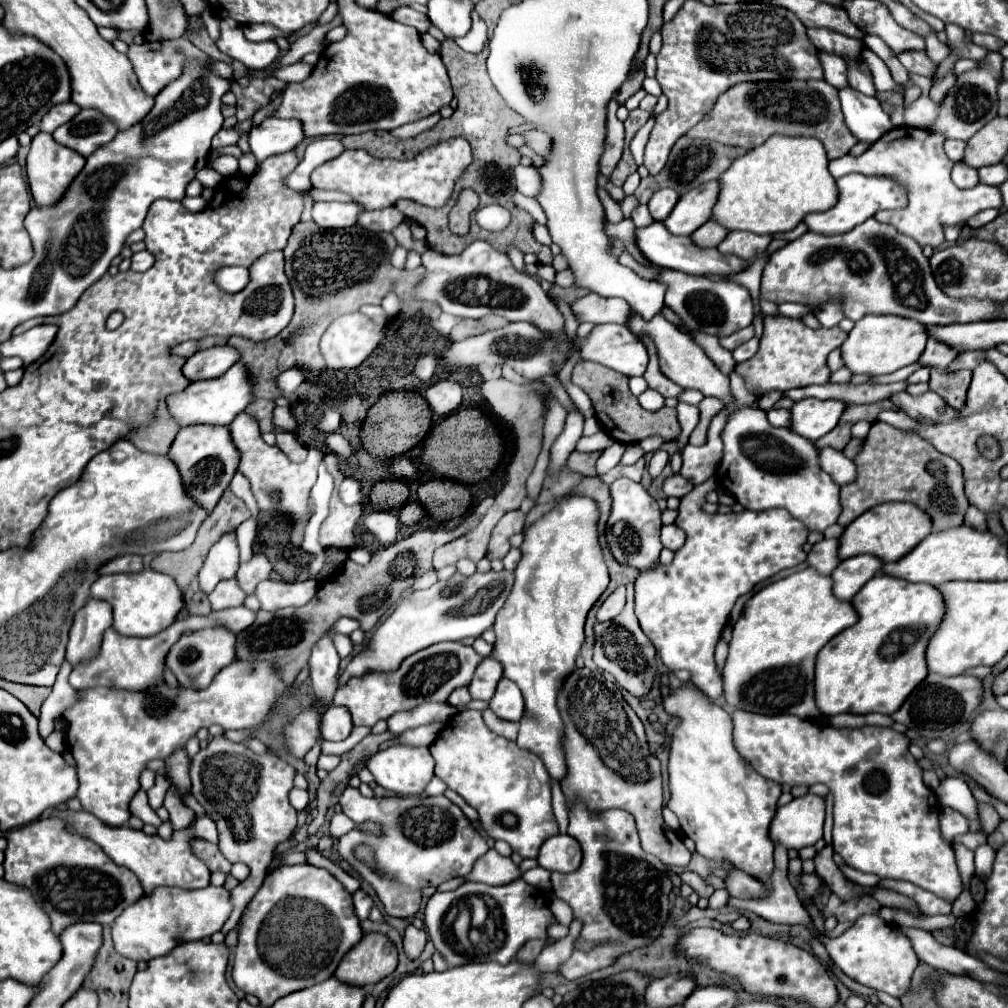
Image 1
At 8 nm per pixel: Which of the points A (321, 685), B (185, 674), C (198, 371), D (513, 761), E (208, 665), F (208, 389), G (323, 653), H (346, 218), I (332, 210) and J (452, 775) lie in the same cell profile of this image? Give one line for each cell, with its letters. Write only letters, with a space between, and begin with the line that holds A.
A G
B E
C
D J
F
H I

